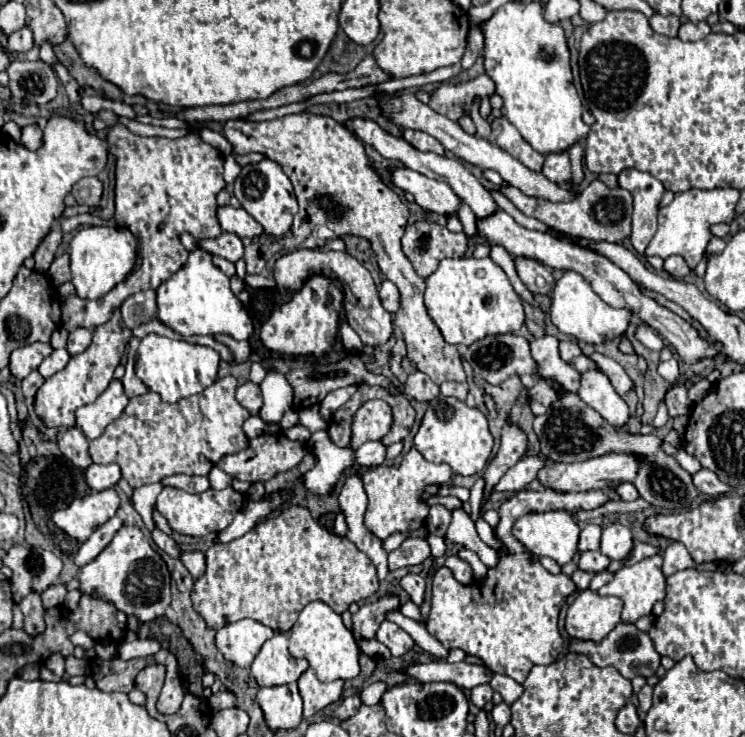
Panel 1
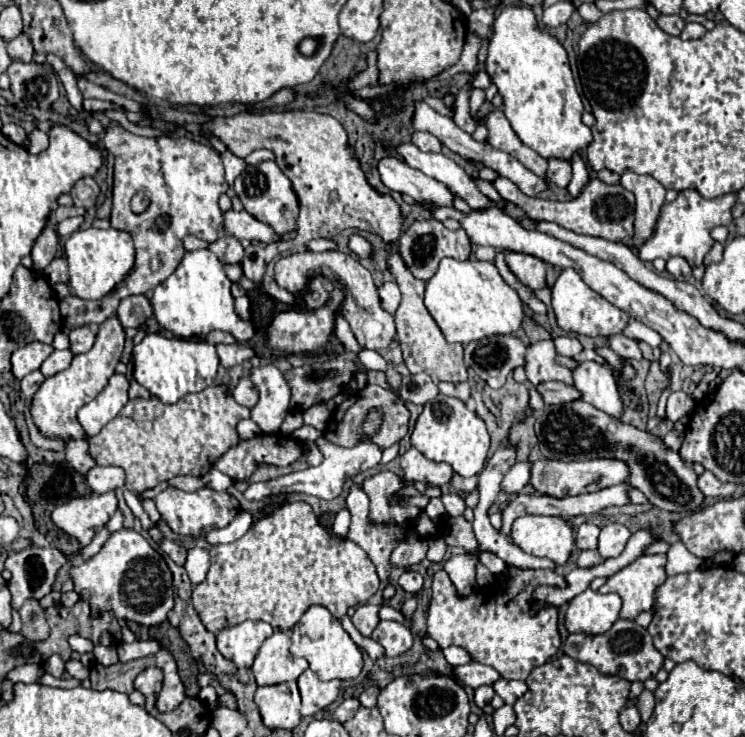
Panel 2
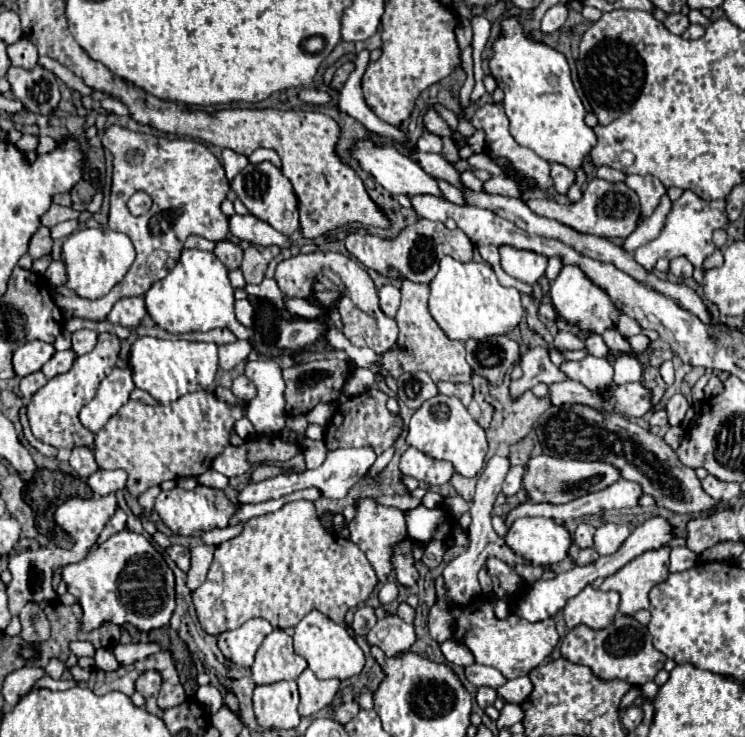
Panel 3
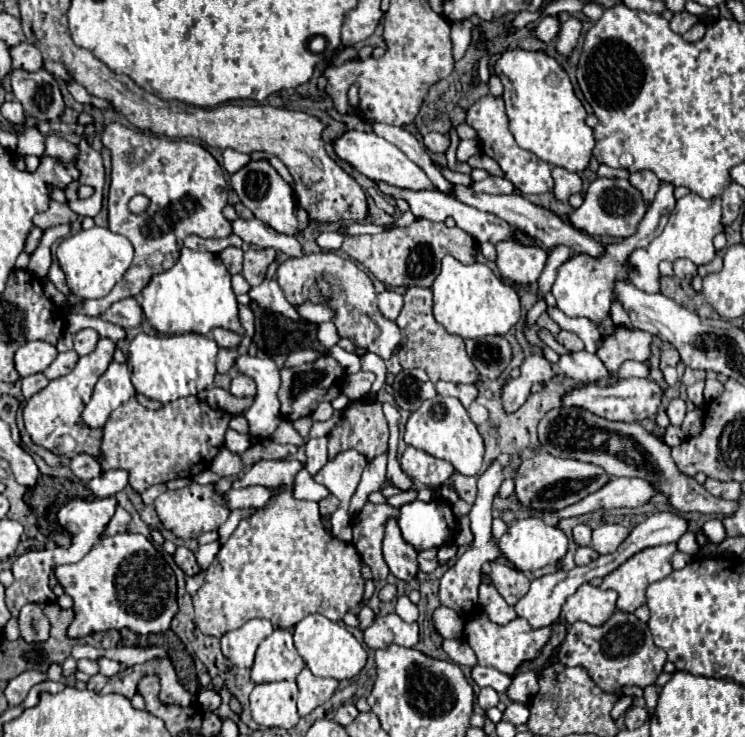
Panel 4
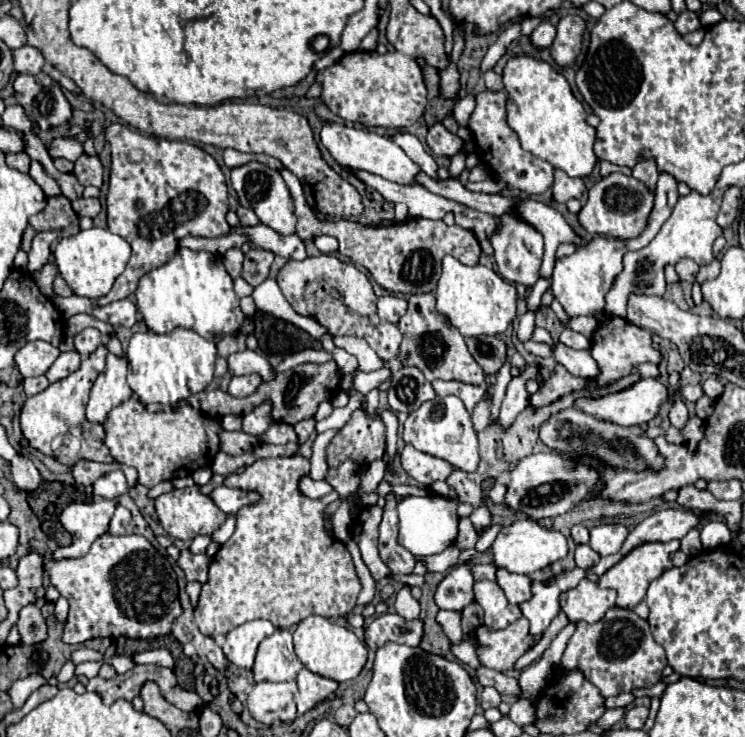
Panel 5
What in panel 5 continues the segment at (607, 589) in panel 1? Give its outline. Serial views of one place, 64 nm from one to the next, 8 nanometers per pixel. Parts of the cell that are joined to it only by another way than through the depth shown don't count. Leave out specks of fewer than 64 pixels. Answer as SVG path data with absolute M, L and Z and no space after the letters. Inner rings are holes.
M670 540L670 542L646 542L642 546L632 548L620 562L616 562L610 570L606 570L600 578L598 584L602 588L612 588L618 592L616 606L632 610L640 600L644 600L646 590L650 582L660 576L666 568L672 568L672 554L680 548L680 540Z

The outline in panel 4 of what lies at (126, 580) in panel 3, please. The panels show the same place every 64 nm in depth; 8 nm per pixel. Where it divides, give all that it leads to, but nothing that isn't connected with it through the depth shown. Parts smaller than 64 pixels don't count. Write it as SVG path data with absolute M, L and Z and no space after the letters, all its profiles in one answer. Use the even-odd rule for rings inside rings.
M116 534L116 536L104 536L100 538L94 548L76 564L64 564L54 568L56 580L62 586L62 590L72 596L74 600L74 620L68 626L68 638L84 638L94 632L106 632L106 630L122 630L128 628L134 634L156 634L166 632L170 628L172 618L178 612L176 604L176 578L164 556L152 546L148 538L142 534Z

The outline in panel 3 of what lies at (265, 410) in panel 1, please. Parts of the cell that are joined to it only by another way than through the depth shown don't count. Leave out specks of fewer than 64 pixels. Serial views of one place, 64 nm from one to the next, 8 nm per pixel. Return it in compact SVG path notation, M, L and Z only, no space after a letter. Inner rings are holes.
M246 360L244 374L256 384L258 394L246 408L246 418L252 422L256 434L260 436L276 436L286 426L284 412L284 380L280 374L280 366L274 360Z

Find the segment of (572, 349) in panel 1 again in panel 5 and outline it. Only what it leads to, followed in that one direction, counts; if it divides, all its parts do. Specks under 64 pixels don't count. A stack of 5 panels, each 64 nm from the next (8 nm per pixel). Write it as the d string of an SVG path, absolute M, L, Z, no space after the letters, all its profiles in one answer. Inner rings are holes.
M568 328L560 334L560 342L566 344L566 346L570 346L570 348L574 348L574 350L586 350L586 348L590 348L590 340L586 336L582 336L580 332L568 330Z

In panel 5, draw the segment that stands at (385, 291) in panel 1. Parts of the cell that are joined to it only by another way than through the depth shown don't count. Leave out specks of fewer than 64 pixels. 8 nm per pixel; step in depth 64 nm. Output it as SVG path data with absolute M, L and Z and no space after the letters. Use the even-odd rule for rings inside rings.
M382 296L378 298L378 316L386 322L392 322L392 324L398 324L398 320L404 316L408 308L408 302L400 296Z

